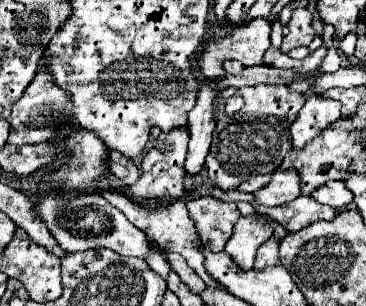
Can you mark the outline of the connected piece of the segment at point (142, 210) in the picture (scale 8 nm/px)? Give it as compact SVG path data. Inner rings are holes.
M100 189L100 195L102 195L108 203L112 203L116 209L120 209L132 225L136 225L140 231L144 231L144 233L146 233L152 241L156 241L166 253L168 253L168 251L180 253L180 255L188 261L188 265L206 281L206 285L208 285L210 289L220 289L220 285L218 285L218 283L206 273L206 269L204 269L204 255L202 255L202 251L200 251L200 245L198 245L200 239L198 239L198 235L196 235L196 229L194 229L192 219L188 217L188 209L186 209L186 203L184 203L184 201L174 201L172 205L146 207L146 205L136 205L134 201L130 201L130 199L128 199L124 193L120 193L120 191Z

